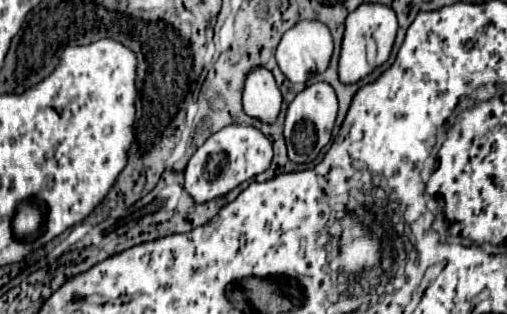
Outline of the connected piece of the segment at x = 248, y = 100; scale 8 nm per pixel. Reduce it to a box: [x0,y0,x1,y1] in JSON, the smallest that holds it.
[243,68,281,124]

